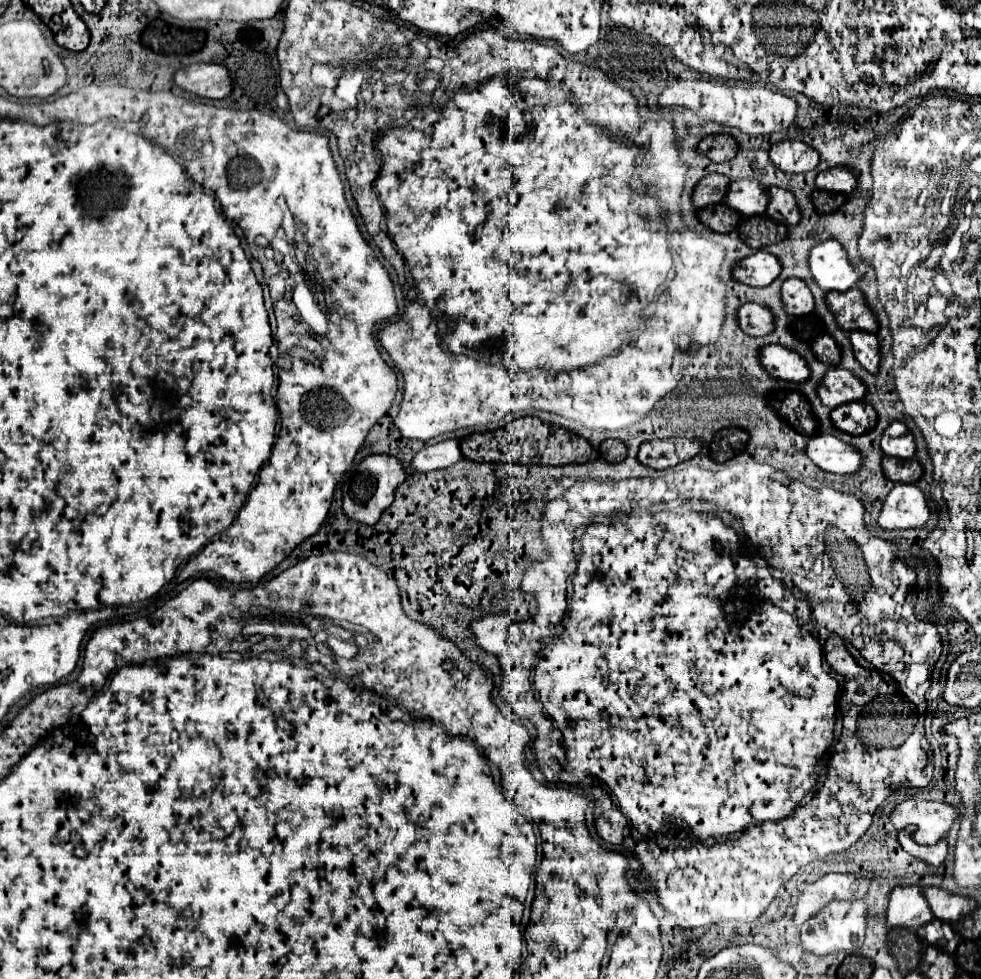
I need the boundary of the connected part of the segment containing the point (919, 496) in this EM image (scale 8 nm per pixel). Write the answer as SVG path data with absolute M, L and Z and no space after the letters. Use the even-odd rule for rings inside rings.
M895 484L883 502L879 526L885 530L921 528L927 524L929 514L927 498L915 484Z

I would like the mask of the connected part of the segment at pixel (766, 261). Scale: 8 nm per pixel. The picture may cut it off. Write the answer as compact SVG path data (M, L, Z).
M757 252L733 268L735 280L749 286L769 286L781 274L781 264L777 256L769 252Z

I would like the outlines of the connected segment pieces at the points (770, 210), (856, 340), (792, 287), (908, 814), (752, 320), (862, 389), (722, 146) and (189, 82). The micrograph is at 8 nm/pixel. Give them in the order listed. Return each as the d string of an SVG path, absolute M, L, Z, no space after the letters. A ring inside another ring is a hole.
M773 186L771 188L771 200L767 206L767 216L771 216L773 220L777 220L781 224L787 224L787 226L799 224L801 212L799 212L795 196L783 188Z
M855 330L855 332L851 332L851 344L853 344L853 352L855 352L855 358L859 360L859 364L867 372L877 374L879 364L881 364L881 350L879 350L877 334Z
M799 278L785 280L781 294L783 294L783 304L785 304L787 312L793 316L805 316L805 314L813 312L813 308L815 308L815 300L813 300L811 290Z
M905 800L895 806L891 822L897 830L915 826L915 840L919 844L935 844L945 838L959 810L947 802L937 800Z
M743 304L739 308L739 326L749 336L765 336L775 328L775 314L761 304Z
M831 368L819 384L819 396L829 408L837 408L849 402L861 402L867 398L865 382L845 368Z
M711 134L703 138L699 144L699 152L703 152L709 160L715 160L715 162L725 162L735 158L737 150L739 150L739 144L731 134Z
M193 64L175 72L175 84L191 94L221 100L231 94L231 78L229 70L221 64Z

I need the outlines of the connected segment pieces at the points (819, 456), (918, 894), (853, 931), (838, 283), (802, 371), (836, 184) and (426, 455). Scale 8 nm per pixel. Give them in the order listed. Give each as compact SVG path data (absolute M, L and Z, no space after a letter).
M829 434L811 436L807 440L805 452L825 472L853 474L859 472L863 466L863 456L857 448Z
M897 886L889 896L887 924L891 928L921 928L933 920L933 912L923 896L921 886Z
M833 900L801 926L803 948L815 956L827 956L835 952L847 952L847 954L855 952L865 938L867 912L869 908L865 900Z
M825 240L817 244L809 256L809 268L823 290L845 292L861 280L849 262L845 248L837 240Z
M765 346L761 350L761 362L765 370L775 378L789 382L807 382L811 378L811 370L805 358L785 346Z
M837 166L837 168L825 170L817 176L817 188L829 190L829 192L851 194L857 188L857 176L849 168Z
M443 440L431 446L425 446L419 450L413 458L413 468L419 472L429 472L429 470L439 470L439 468L451 468L463 458L459 440Z

